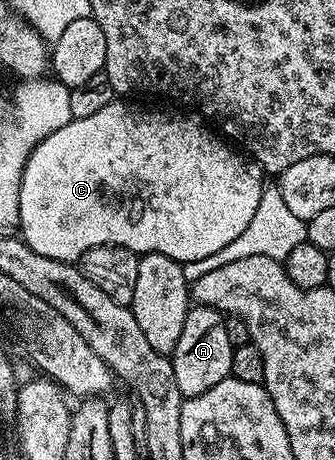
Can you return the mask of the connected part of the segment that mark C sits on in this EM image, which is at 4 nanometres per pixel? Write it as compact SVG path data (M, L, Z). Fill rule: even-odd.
M115 99L107 103L103 111L95 111L95 115L87 115L87 119L68 121L63 127L59 127L59 131L47 135L29 152L25 170L21 175L17 223L21 240L31 251L35 251L35 255L43 255L55 261L77 263L88 249L112 247L129 249L138 255L142 253L167 255L182 263L203 260L215 255L223 247L227 247L232 240L238 239L239 235L246 231L247 225L255 219L257 211L262 208L261 177L263 178L263 170L256 161L246 159L232 144L222 140L208 124L202 123L196 116L193 116L194 118L184 117L181 113L164 113L161 109L136 109L135 106L128 105L125 101L128 100Z

